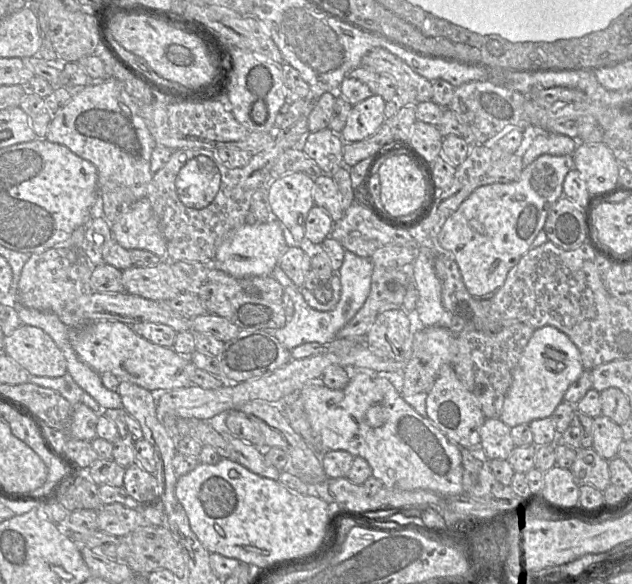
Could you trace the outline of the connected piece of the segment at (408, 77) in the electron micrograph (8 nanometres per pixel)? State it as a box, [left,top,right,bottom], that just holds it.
[359,48,432,106]

